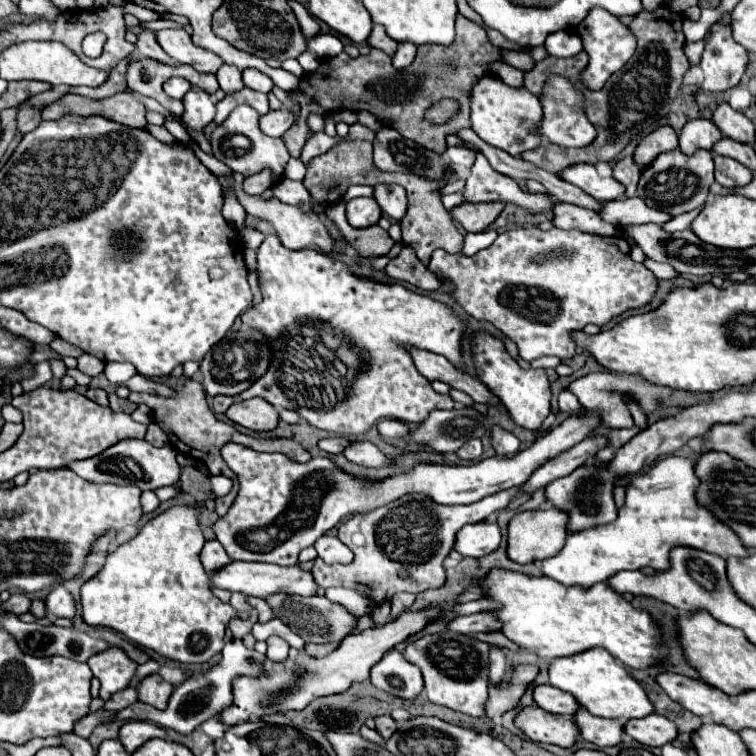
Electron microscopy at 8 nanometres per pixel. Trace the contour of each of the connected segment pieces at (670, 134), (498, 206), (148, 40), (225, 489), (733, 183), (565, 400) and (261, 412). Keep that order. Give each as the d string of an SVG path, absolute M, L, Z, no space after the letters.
M660 126L654 132L650 132L648 136L642 138L642 142L636 146L634 152L634 160L638 166L646 168L648 164L652 164L652 160L662 154L662 152L670 152L678 146L678 134L672 126Z
M464 202L450 210L452 218L456 218L466 232L484 232L504 210L504 202L486 202L486 204L470 204Z
M152 32L138 34L136 52L142 54L142 56L146 56L146 58L152 58L156 62L164 62L164 64L170 64L170 66L178 66L172 58L168 58L168 54L164 54L164 50L160 48L160 44L156 42L156 38L154 38Z
M212 476L212 478L210 478L210 486L212 486L212 488L210 488L212 496L214 496L214 498L220 498L220 496L224 496L224 494L230 492L232 480L226 478L226 476Z
M716 154L714 162L716 162L716 182L720 186L736 188L736 186L746 186L752 180L752 172L732 158Z
M568 390L560 392L560 396L558 396L558 404L560 404L560 410L562 410L562 412L576 414L576 412L580 412L580 410L582 410L582 406L580 406L578 398L576 398L574 394L570 394Z
M252 398L252 400L238 400L236 404L232 404L226 412L226 416L248 428L248 430L254 430L254 432L268 432L268 430L274 430L280 422L278 418L278 410L274 410L266 400L262 398Z

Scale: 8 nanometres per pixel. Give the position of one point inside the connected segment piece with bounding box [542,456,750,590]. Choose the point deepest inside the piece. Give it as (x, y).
(660, 512)

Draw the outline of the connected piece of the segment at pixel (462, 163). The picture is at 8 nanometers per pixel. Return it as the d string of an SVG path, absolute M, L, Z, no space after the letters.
M448 148L448 156L450 156L450 162L460 168L470 168L476 158L476 154L466 148Z

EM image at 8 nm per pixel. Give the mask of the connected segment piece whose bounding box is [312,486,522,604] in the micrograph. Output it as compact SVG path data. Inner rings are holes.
M512 488L512 490L504 490L500 494L492 494L482 498L480 502L474 504L466 504L466 506L442 506L432 502L428 496L424 494L404 494L404 498L398 498L396 502L390 502L386 506L380 506L376 510L364 512L364 514L354 514L350 520L342 522L338 528L338 538L350 548L354 550L354 562L348 566L328 566L324 564L320 558L316 558L316 564L312 568L314 580L318 582L320 588L328 588L328 586L346 586L346 588L356 588L356 590L368 590L368 594L376 600L376 604L384 602L384 598L392 598L396 592L424 592L428 588L440 588L446 582L446 572L444 572L444 558L454 550L456 544L456 534L464 524L470 522L482 522L486 520L492 512L500 512L504 510L510 500L520 492L522 488ZM400 570L408 572L408 578L400 576Z

